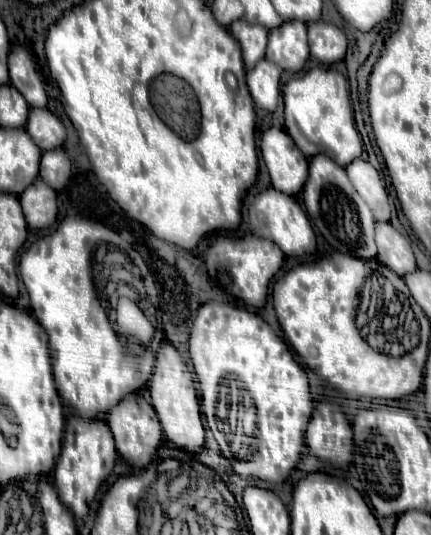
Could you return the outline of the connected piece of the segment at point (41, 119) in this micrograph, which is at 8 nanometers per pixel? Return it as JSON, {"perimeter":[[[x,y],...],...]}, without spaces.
{"perimeter":[[[30,109],[30,117],[26,123],[26,131],[38,143],[42,151],[60,147],[66,137],[66,129],[56,113],[48,109]]]}

